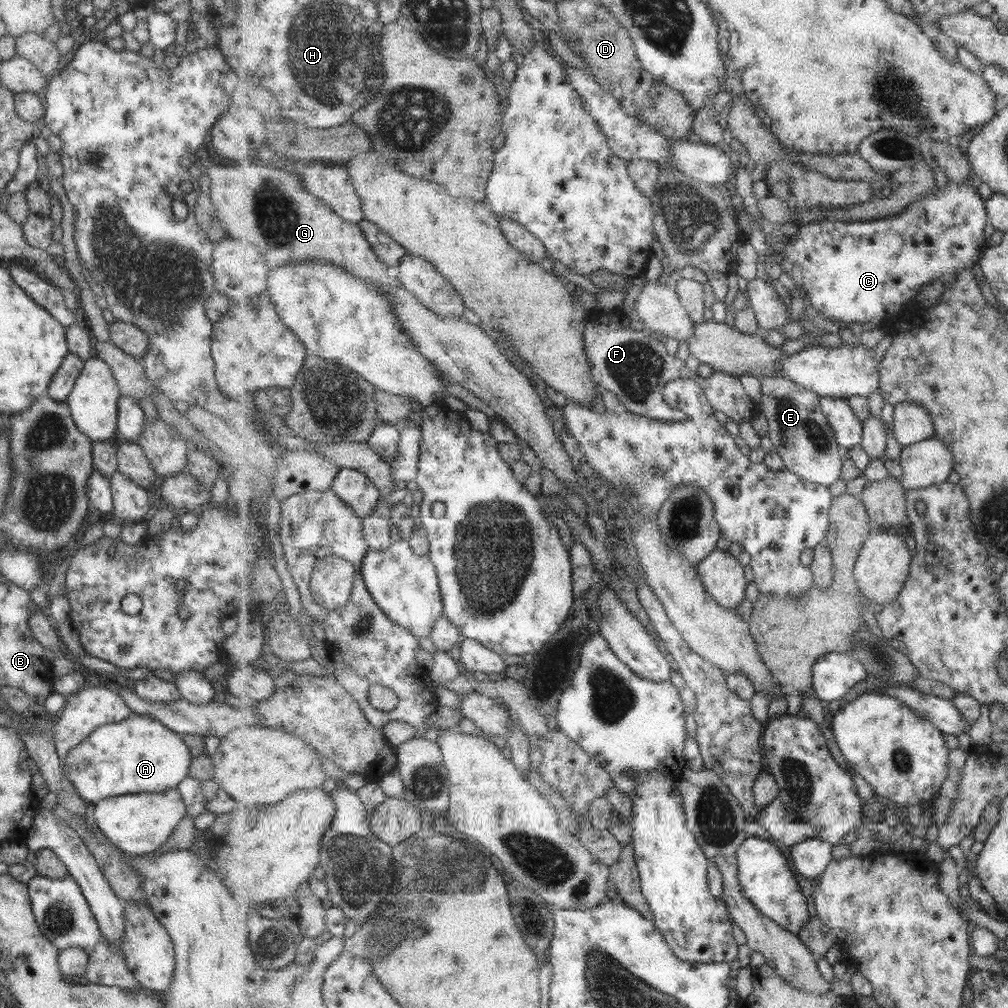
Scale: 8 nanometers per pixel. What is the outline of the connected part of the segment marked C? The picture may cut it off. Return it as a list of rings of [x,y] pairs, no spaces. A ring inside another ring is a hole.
[[[949,181],[897,216],[845,222],[824,219],[802,225],[795,237],[782,240],[771,259],[781,262],[782,272],[795,282],[801,296],[807,294],[803,297],[806,306],[812,306],[823,318],[841,325],[867,322],[878,325],[897,315],[905,302],[913,300],[929,282],[941,280],[947,286],[956,280],[956,274],[971,270],[984,253],[989,228],[986,202],[977,193],[976,182],[968,185]]]

